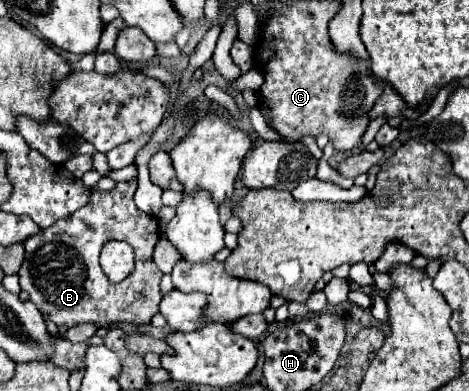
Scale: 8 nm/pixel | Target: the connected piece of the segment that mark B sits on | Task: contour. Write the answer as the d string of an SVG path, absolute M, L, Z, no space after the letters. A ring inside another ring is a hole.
M136 180L118 182L108 192L96 190L84 208L24 240L26 258L18 272L20 288L30 294L36 308L54 324L64 324L68 328L80 322L94 322L96 326L114 322L148 324L158 312L162 272L152 260L152 250L160 238L158 220L136 208L132 200L134 192ZM110 240L128 242L136 254L134 270L118 284L108 280L98 262L102 246Z

